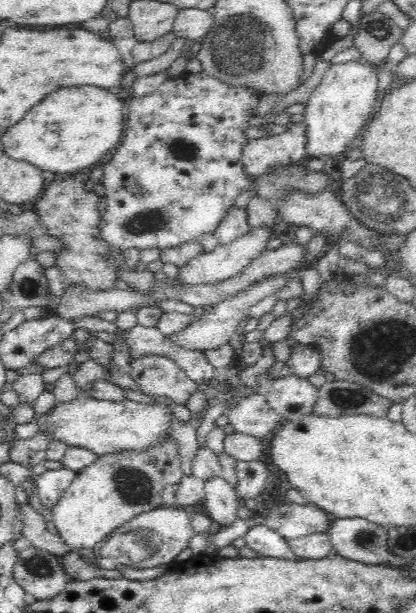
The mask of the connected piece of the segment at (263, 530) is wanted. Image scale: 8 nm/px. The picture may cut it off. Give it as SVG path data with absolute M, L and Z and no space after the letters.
M256 525L249 529L241 542L256 551L260 557L275 557L277 559L304 560L293 553L287 540L273 528L266 525Z

